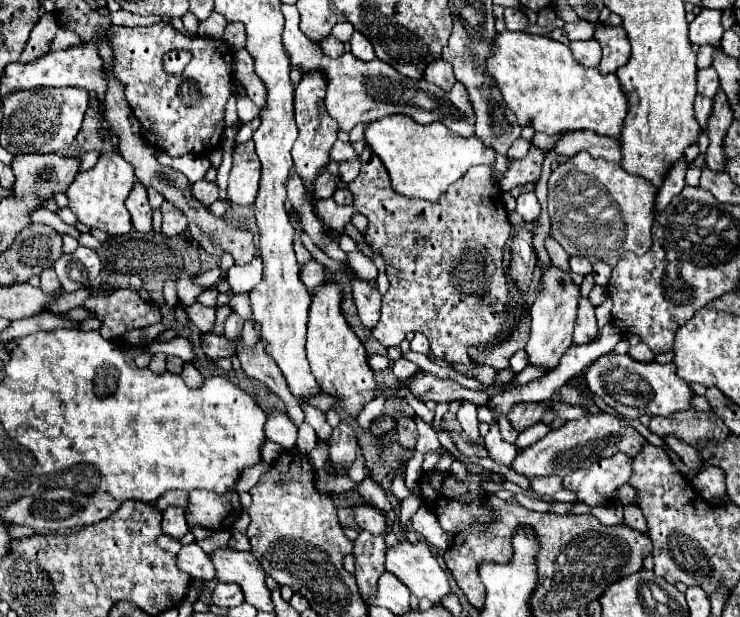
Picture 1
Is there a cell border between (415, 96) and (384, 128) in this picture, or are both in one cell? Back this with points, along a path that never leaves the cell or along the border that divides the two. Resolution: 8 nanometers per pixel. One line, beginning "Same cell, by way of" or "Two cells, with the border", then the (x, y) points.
Two cells, with the border (365, 124), (371, 124), (373, 121), (378, 121), (383, 117), (401, 114), (412, 117), (421, 125), (443, 122), (445, 127), (456, 133)

